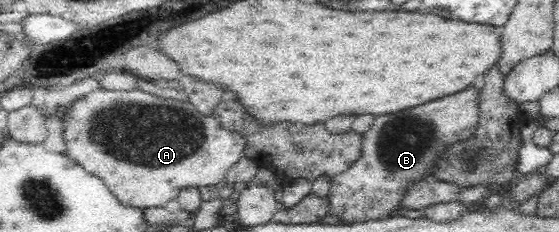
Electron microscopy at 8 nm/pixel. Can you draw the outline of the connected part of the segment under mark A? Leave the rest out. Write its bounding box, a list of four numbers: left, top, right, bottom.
[62,88,247,207]

